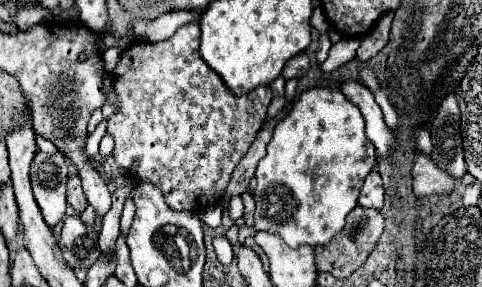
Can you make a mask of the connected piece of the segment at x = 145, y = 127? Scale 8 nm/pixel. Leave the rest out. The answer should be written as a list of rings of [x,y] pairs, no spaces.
[[[196,22],[184,24],[176,34],[164,42],[134,42],[114,70],[116,92],[120,96],[120,110],[108,118],[108,134],[114,138],[114,160],[130,170],[138,180],[158,184],[172,210],[206,210],[222,200],[222,194],[232,178],[234,168],[246,156],[258,130],[262,128],[272,100],[272,88],[258,86],[250,94],[232,96],[224,90],[222,78],[204,64],[198,54],[200,26]]]

